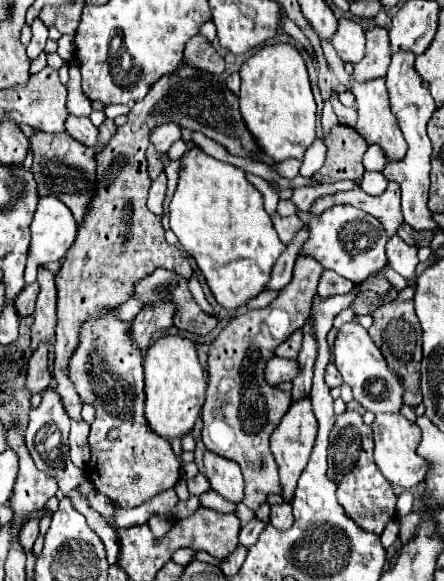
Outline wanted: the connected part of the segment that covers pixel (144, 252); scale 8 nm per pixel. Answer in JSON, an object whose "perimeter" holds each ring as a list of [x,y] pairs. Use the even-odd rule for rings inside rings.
{"perimeter":[[[184,64],[174,74],[160,78],[150,92],[132,106],[128,122],[116,130],[110,144],[96,156],[94,198],[88,206],[88,214],[78,224],[74,250],[68,250],[62,268],[54,278],[58,290],[58,326],[54,342],[56,362],[52,374],[58,384],[56,392],[60,394],[68,416],[78,422],[82,420],[82,402],[68,378],[68,360],[78,344],[78,328],[82,322],[102,308],[118,308],[126,300],[134,298],[134,284],[152,274],[156,268],[172,270],[182,278],[192,276],[192,266],[184,254],[166,242],[160,216],[152,214],[146,206],[146,196],[152,182],[148,176],[146,150],[150,146],[152,130],[166,122],[200,130],[234,156],[250,158],[252,154],[262,154],[256,138],[240,116],[238,96],[226,86],[226,82],[216,74]]]}

